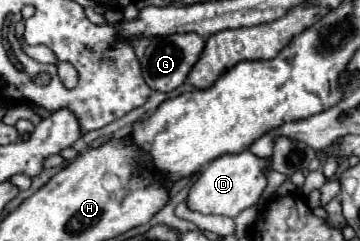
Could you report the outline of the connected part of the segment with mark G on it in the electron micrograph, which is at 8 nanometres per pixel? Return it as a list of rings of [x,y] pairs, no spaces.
[[[184,33],[184,35],[166,35],[166,37],[152,37],[150,39],[150,45],[146,47],[144,51],[144,57],[140,59],[142,63],[142,75],[144,75],[144,81],[156,89],[156,91],[162,91],[162,93],[170,93],[174,91],[176,87],[180,87],[190,69],[194,67],[194,63],[198,61],[202,49],[204,49],[204,39],[196,33]]]

